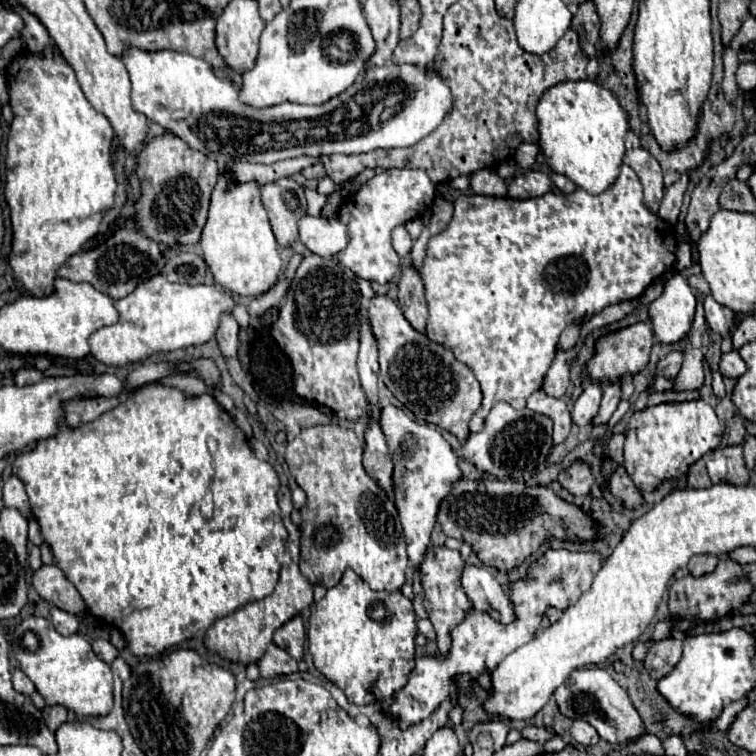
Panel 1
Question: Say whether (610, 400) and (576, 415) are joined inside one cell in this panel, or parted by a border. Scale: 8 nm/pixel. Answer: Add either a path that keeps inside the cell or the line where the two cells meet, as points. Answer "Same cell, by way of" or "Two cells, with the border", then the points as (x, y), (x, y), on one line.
Two cells, with the border (592, 424), (594, 418), (598, 415), (598, 408), (601, 404), (601, 399), (603, 396), (603, 386)

